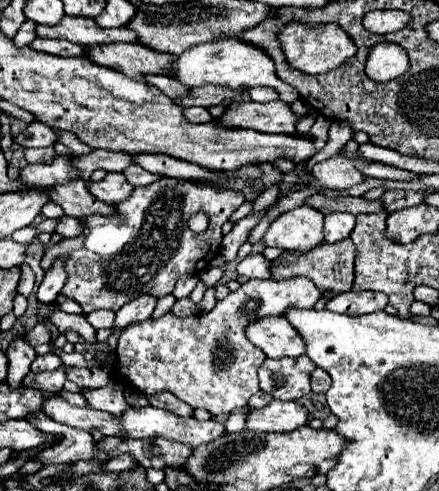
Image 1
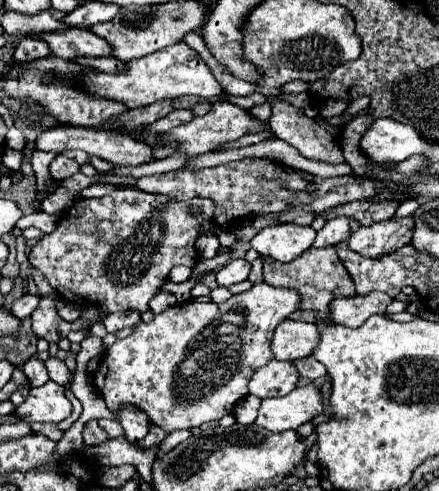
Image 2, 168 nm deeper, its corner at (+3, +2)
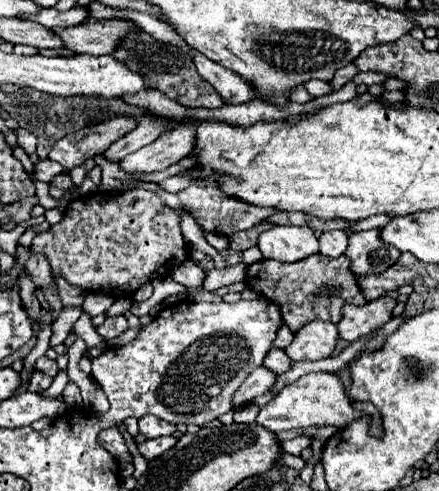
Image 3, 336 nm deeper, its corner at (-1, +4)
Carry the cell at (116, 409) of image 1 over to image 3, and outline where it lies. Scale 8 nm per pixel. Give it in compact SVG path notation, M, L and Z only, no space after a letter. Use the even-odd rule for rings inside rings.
M156 416L140 418L138 426L140 426L140 434L144 434L146 438L160 438L160 436L170 436L176 432L174 424L168 424Z

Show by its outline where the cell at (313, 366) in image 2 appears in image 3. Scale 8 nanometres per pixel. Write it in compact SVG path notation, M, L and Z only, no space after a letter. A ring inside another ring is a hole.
M272 348L272 350L268 350L268 356L264 358L264 364L262 364L262 366L270 368L270 370L276 372L276 374L282 374L282 372L286 372L286 370L290 368L290 362L292 362L292 360L288 360L288 356L286 356L284 350Z

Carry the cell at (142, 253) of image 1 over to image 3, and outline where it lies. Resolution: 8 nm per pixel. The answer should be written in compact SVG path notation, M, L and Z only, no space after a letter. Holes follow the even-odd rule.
M132 188L132 190L126 190L126 192L96 192L96 194L86 194L86 196L80 196L80 198L72 200L70 206L64 212L64 218L58 224L54 224L46 232L40 232L40 234L34 236L32 250L34 252L44 252L48 256L48 262L50 262L52 270L62 274L72 286L80 286L84 292L100 292L100 294L112 294L112 296L132 296L142 284L148 284L156 278L160 278L160 276L170 274L170 270L174 266L178 266L180 262L184 262L188 258L188 246L186 246L186 242L182 238L182 232L180 232L180 216L174 210L170 210L156 192L148 192L144 188Z

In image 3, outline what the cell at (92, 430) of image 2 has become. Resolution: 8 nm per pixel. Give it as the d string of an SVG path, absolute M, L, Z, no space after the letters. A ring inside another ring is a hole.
M108 428L108 430L100 432L100 438L98 438L98 440L102 442L102 446L104 446L116 460L120 460L120 462L132 462L132 454L130 454L130 450L128 450L128 446L126 446L126 440L124 440L124 436L122 436L116 428Z

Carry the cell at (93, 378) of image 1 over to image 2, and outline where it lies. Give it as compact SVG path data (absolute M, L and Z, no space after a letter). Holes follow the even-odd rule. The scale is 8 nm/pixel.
M60 358L46 360L46 368L48 368L48 374L50 374L50 380L54 380L58 384L66 384L68 380L72 380L72 372L64 364L64 360L60 360Z

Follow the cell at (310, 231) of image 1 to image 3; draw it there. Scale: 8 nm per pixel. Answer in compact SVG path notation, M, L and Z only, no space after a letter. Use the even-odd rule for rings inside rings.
M274 226L260 234L258 248L264 258L298 262L318 252L318 240L308 226Z

